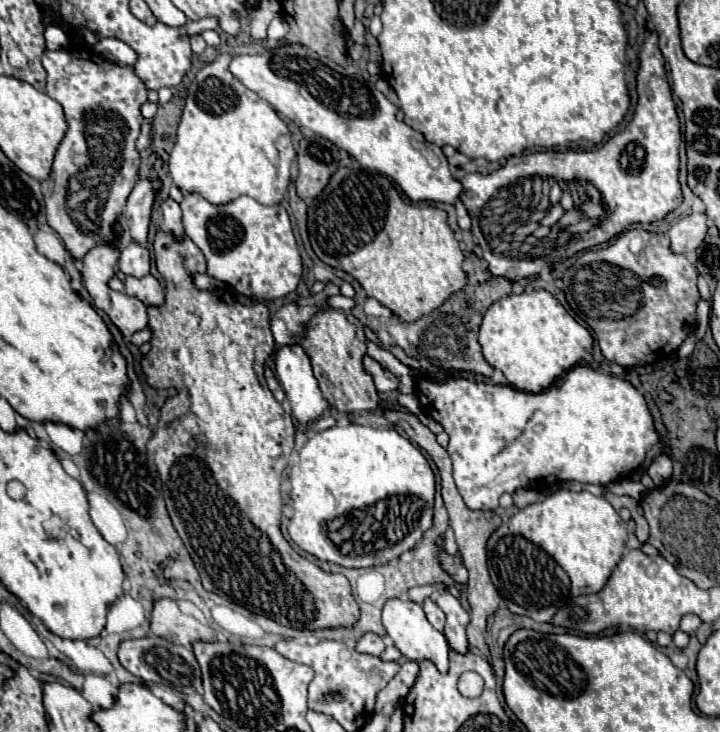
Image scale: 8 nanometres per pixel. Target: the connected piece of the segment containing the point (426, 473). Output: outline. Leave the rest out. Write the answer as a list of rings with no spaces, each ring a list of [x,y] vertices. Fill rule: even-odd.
[[[332,426],[310,436],[298,458],[300,464],[288,468],[294,508],[288,534],[296,546],[318,560],[344,568],[380,566],[412,550],[432,526],[434,472],[422,452],[394,428]],[[342,514],[356,514],[358,522],[350,540],[338,546],[328,536],[326,522]]]

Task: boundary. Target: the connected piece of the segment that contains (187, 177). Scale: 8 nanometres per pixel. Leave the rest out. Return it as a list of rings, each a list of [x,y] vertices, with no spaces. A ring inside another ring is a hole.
[[[218,54],[218,58],[214,58],[196,74],[194,82],[188,88],[176,144],[170,152],[168,162],[172,180],[182,192],[196,190],[212,204],[232,202],[242,194],[252,196],[260,204],[278,204],[282,202],[286,186],[290,182],[290,166],[296,160],[290,130],[268,102],[264,102],[228,72],[228,62],[230,54]]]

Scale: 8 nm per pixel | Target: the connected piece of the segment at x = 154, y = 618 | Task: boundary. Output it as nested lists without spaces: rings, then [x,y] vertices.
[[[160,598],[154,602],[152,616],[150,616],[150,630],[154,636],[166,638],[174,644],[190,648],[194,640],[216,640],[216,634],[212,628],[200,624],[196,618],[182,614],[174,600]]]

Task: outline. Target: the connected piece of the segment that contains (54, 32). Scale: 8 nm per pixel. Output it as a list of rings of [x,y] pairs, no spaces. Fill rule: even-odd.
[[[56,24],[46,26],[44,36],[46,36],[46,48],[48,50],[62,50],[62,48],[66,48],[70,44],[66,32],[60,26],[56,26]]]

